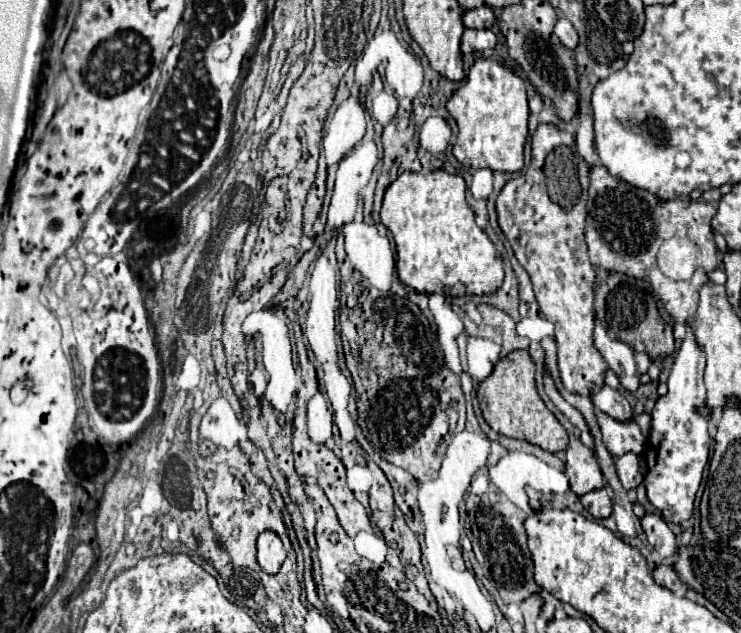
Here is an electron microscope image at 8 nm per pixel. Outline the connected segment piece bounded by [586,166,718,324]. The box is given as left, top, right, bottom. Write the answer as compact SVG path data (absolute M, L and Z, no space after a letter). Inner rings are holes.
M604 166L590 170L590 190L588 190L588 220L586 220L586 244L590 262L594 266L602 266L608 272L624 272L628 276L650 280L654 290L664 302L668 314L676 320L694 320L696 306L698 306L698 290L702 284L708 282L706 272L718 266L716 258L716 242L712 238L710 220L714 218L716 208L708 202L696 200L658 200L650 192L640 188L632 188L622 180L616 180L608 174ZM668 238L688 238L692 240L700 254L702 264L696 268L690 280L670 280L666 278L658 264L656 254L664 240Z

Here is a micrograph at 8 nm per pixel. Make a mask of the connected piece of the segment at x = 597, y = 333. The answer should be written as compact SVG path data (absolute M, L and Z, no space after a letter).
M596 320L594 328L594 344L602 358L606 360L608 368L618 376L620 386L624 392L634 392L638 390L638 376L636 376L636 360L634 352L626 342L612 340L604 326Z

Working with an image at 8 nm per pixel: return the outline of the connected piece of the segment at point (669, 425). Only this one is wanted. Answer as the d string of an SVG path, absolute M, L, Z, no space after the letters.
M686 324L686 338L676 352L674 366L668 378L668 394L660 396L652 410L652 432L644 450L644 460L648 466L644 478L648 500L662 512L662 518L666 522L674 524L682 524L694 514L694 498L702 482L702 472L708 464L708 418L698 412L706 406L706 388L702 380L704 366L706 354L696 340L694 326Z

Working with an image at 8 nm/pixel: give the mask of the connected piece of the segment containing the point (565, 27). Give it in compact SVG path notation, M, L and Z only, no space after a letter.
M558 18L558 22L556 22L556 26L554 26L554 32L556 32L556 36L560 38L560 42L564 44L564 46L568 46L568 48L576 48L576 44L578 44L578 34L576 34L576 30L574 30L574 26L566 20L566 18Z

